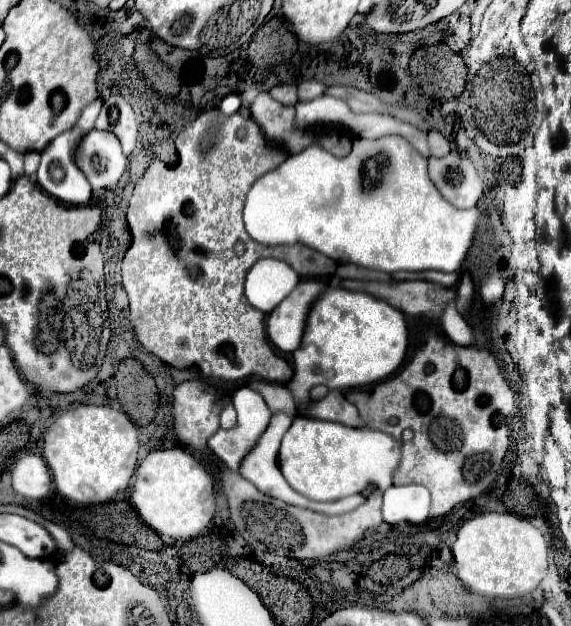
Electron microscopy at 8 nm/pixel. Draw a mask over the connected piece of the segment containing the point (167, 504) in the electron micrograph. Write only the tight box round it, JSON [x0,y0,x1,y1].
[131,447,215,541]

